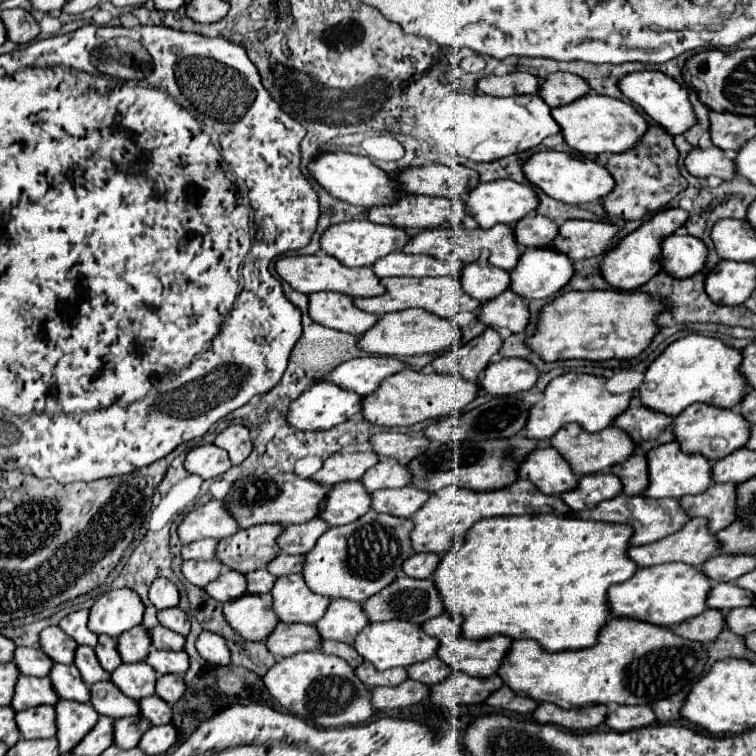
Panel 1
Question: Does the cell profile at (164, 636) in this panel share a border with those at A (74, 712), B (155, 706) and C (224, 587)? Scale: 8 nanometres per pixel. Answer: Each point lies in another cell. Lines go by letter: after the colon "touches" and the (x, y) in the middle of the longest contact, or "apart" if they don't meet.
A: apart
B: apart
C: apart

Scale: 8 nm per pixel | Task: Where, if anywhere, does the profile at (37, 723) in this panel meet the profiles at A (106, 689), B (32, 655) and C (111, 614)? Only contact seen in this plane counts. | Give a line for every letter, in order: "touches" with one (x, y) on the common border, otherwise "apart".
A: apart
B: apart
C: apart

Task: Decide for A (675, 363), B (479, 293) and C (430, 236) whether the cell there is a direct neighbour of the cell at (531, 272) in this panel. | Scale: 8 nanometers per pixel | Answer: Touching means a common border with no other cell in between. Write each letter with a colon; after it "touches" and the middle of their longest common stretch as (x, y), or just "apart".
A: apart
B: touches (510, 280)
C: touches (517, 261)

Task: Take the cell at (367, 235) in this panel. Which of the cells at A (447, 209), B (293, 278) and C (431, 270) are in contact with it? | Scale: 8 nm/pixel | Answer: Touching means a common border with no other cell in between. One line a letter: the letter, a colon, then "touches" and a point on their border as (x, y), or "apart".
A: touches (384, 224)
B: touches (343, 263)
C: touches (384, 256)

